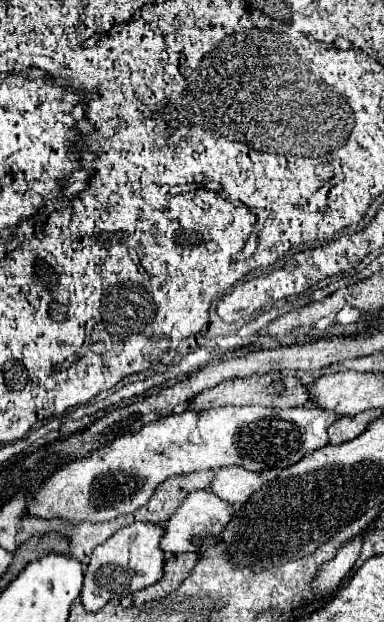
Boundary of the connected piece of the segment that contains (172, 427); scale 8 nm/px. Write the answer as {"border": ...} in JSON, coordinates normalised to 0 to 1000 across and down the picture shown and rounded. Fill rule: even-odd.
{"border":[[[581,653],[581,656],[549,656],[523,662],[471,662],[445,666],[419,675],[404,675],[383,685],[372,685],[357,698],[331,698],[305,704],[284,720],[247,723],[232,736],[195,740],[159,756],[148,756],[102,788],[96,797],[81,801],[70,823],[107,830],[107,833],[169,833],[180,839],[206,836],[237,836],[237,839],[268,839],[294,836],[310,826],[346,823],[352,817],[372,814],[388,801],[404,781],[414,781],[430,768],[456,762],[487,762],[508,756],[539,756],[539,752],[576,752],[591,746],[633,749],[643,756],[685,759],[706,752],[747,752],[768,743],[779,743],[794,730],[841,720],[852,707],[852,688],[878,675],[872,662],[826,662],[820,656],[685,656],[685,653]]]}

